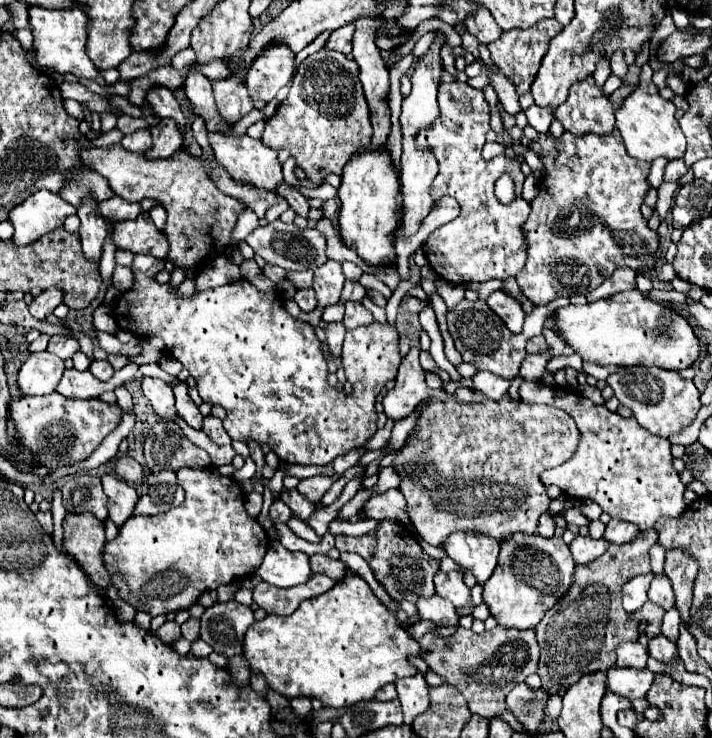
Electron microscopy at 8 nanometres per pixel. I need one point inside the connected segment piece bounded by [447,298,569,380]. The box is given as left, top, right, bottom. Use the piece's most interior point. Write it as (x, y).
(480, 336)

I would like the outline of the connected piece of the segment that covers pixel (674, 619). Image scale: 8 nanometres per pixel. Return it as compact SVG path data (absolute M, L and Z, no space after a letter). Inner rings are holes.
M671 608L671 610L665 614L665 618L663 618L661 634L663 634L663 636L667 636L667 640L677 642L677 638L679 638L679 626L681 626L679 612L677 612L677 608Z

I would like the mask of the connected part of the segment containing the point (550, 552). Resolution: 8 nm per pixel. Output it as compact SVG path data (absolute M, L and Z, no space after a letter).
M513 536L501 544L499 564L493 576L483 584L483 602L489 606L491 616L503 628L529 630L539 624L549 608L559 602L559 596L571 586L575 562L569 546L561 538L541 536Z

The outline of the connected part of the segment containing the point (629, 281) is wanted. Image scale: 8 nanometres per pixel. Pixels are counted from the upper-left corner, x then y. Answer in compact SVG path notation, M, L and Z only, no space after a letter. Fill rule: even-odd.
M617 268L611 278L607 278L599 288L587 294L587 302L595 302L599 298L607 298L611 294L619 294L619 292L627 292L635 288L637 288L635 272L631 272L631 268Z

